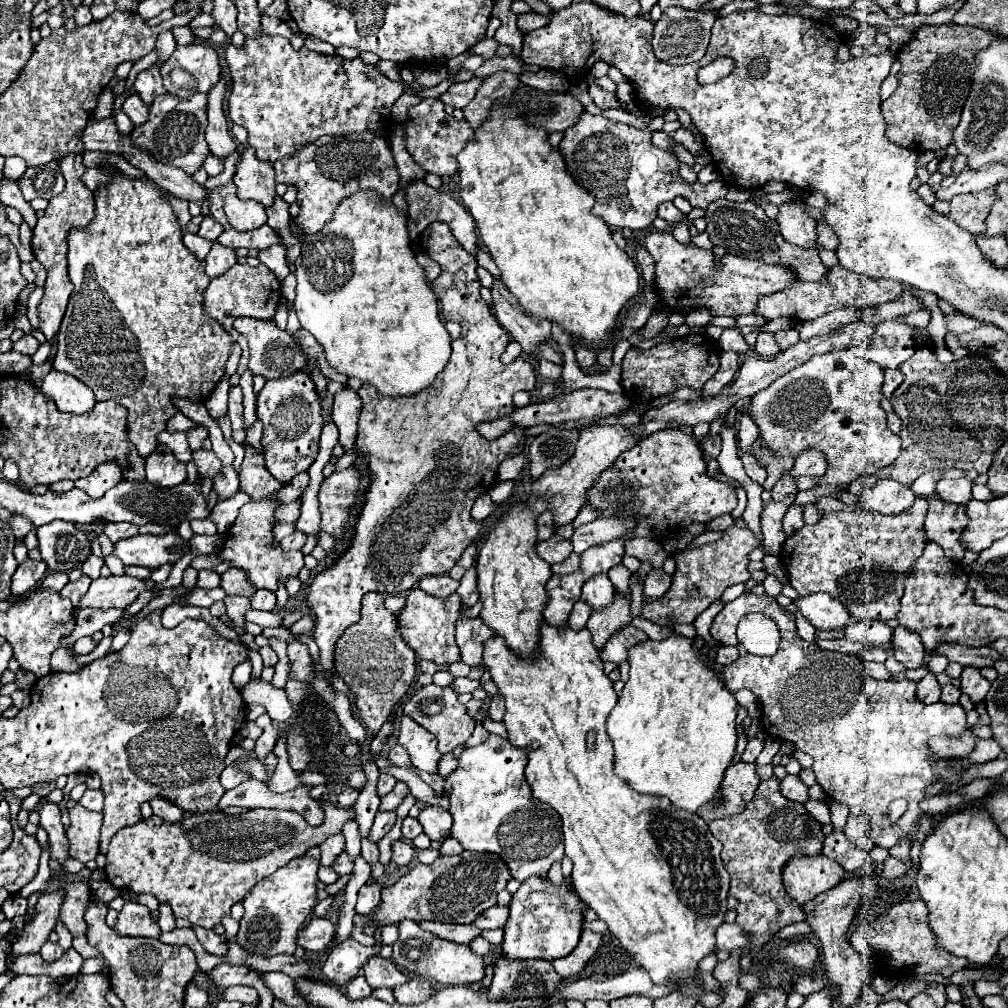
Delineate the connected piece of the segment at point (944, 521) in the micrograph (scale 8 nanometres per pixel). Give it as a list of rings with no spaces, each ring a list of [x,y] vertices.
[[[928,496],[926,516],[926,538],[944,548],[946,556],[960,562],[964,556],[962,532],[966,530],[966,508],[958,504],[942,502],[940,498]]]

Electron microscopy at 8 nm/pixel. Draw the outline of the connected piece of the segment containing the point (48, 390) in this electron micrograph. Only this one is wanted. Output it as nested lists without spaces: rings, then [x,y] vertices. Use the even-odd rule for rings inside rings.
[[[54,368],[42,380],[40,392],[46,398],[54,400],[60,410],[70,412],[70,414],[84,414],[96,404],[96,398],[86,384],[82,384],[78,378],[58,372]]]

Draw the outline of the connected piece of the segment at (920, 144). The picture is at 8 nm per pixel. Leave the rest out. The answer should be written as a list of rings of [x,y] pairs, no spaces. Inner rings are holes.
[[[960,24],[922,26],[914,40],[898,50],[902,70],[898,72],[896,92],[882,102],[886,136],[904,148],[944,150],[952,144],[952,132],[960,122],[962,106],[970,94],[976,54],[998,40],[1000,34]]]

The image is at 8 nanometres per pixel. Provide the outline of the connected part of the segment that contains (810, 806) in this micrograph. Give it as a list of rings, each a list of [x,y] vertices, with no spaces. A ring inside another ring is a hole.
[[[810,800],[804,804],[806,810],[820,822],[820,824],[830,824],[830,810],[828,804],[822,800]]]

